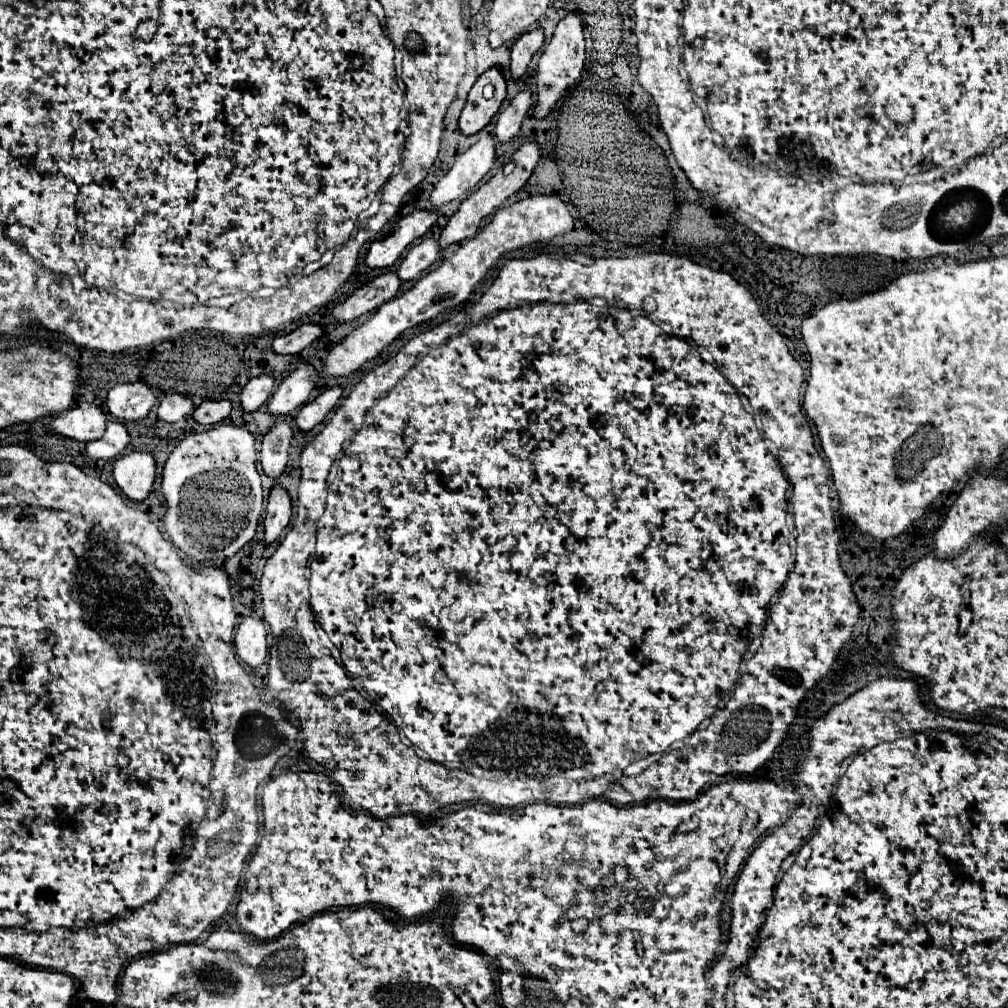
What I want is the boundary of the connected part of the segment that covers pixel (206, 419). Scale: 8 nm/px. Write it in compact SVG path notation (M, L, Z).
M226 399L220 401L202 401L194 411L194 421L200 425L216 425L224 421L232 411L232 403Z

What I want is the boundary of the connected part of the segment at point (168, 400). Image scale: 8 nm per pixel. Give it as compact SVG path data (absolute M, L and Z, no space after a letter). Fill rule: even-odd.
M172 393L172 395L162 397L162 401L158 405L158 419L174 423L174 421L184 419L192 411L194 411L194 405L192 405L192 401L188 397Z

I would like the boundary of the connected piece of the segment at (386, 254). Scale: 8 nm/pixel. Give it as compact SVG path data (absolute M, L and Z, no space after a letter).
M414 211L406 217L402 217L400 221L396 221L396 225L388 237L378 239L368 247L366 265L370 269L392 267L400 259L404 249L412 241L420 239L434 223L436 223L434 211Z

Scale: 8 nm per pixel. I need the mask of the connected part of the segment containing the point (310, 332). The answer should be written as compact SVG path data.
M302 325L296 331L276 337L272 343L272 351L278 355L296 355L302 349L306 349L312 341L316 341L324 329L320 325Z

